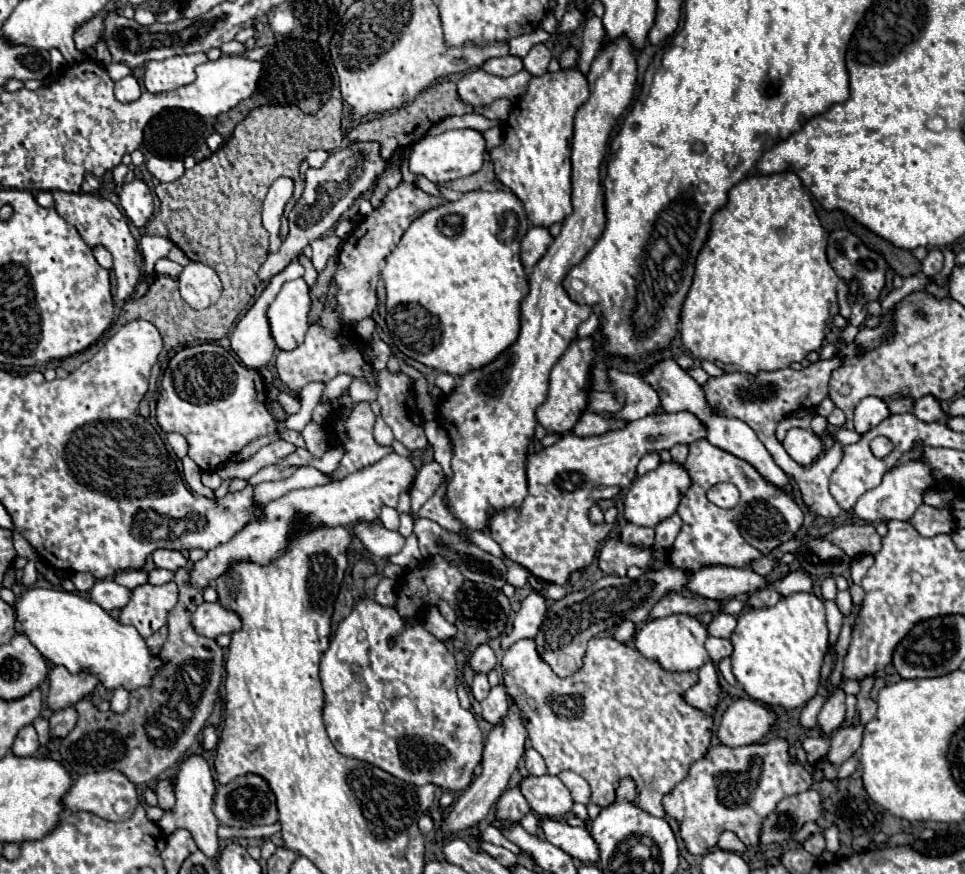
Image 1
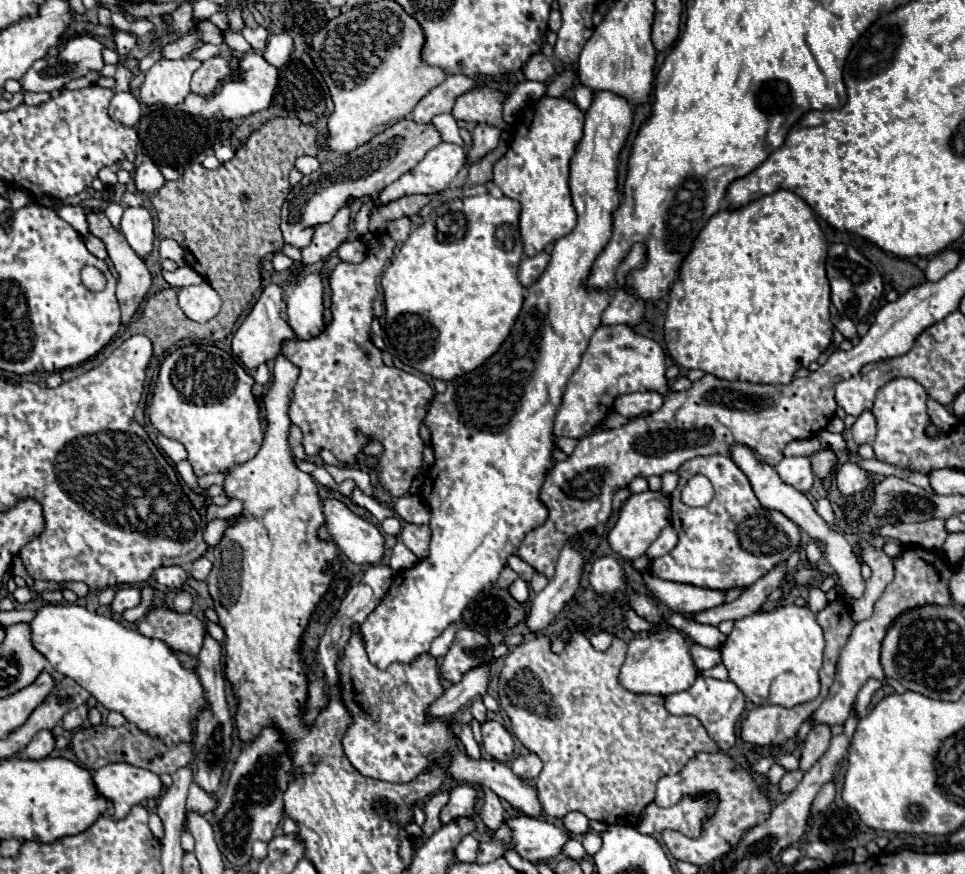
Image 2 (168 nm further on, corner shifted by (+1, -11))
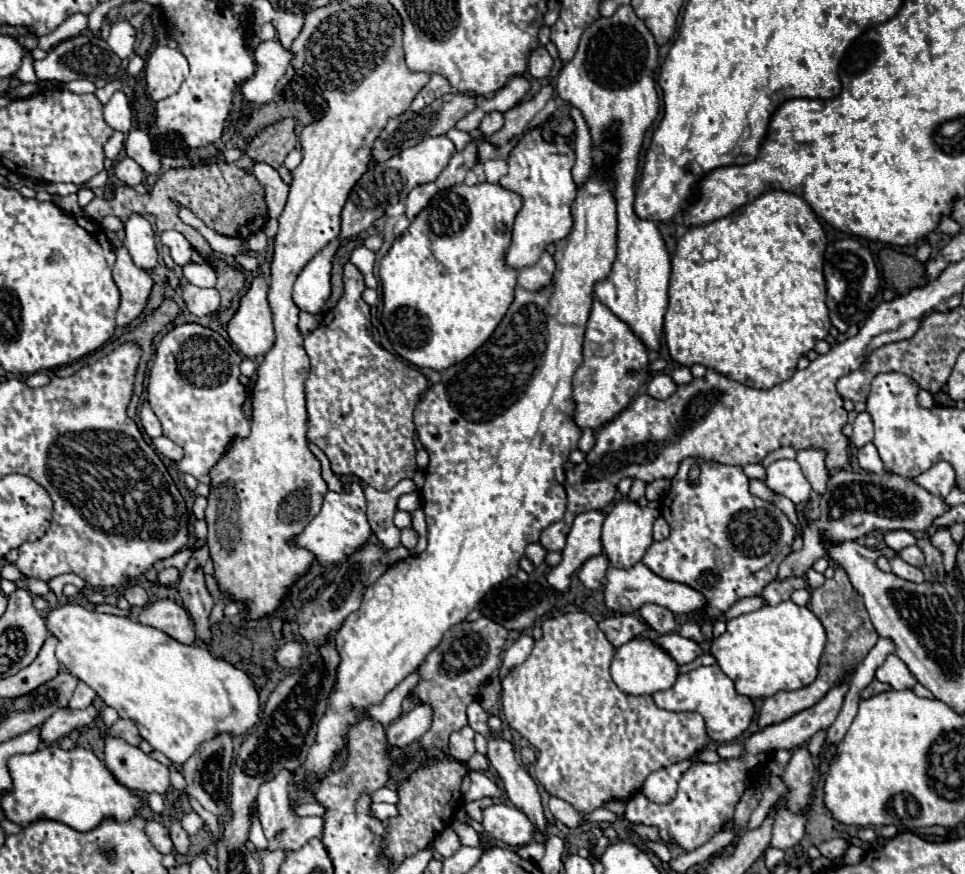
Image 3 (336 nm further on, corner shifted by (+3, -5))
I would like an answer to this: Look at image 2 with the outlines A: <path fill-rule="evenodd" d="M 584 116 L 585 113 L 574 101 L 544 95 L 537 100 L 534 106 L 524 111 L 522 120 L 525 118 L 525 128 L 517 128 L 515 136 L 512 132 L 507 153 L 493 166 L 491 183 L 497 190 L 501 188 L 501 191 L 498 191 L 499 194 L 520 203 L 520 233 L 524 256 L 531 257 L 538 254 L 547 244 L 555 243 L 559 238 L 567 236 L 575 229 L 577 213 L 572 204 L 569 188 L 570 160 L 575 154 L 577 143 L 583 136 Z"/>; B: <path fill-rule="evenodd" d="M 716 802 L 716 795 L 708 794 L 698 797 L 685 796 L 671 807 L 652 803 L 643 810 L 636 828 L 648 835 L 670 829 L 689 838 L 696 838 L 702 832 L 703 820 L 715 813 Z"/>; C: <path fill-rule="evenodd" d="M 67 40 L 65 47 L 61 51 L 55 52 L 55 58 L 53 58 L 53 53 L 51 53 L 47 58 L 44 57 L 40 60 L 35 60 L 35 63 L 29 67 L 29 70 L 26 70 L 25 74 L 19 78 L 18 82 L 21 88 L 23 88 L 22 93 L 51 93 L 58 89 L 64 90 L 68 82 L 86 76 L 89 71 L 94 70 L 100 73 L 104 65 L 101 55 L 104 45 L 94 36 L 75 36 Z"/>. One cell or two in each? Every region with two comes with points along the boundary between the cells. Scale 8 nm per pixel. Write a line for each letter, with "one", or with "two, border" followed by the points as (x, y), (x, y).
A: one
B: one
C: one

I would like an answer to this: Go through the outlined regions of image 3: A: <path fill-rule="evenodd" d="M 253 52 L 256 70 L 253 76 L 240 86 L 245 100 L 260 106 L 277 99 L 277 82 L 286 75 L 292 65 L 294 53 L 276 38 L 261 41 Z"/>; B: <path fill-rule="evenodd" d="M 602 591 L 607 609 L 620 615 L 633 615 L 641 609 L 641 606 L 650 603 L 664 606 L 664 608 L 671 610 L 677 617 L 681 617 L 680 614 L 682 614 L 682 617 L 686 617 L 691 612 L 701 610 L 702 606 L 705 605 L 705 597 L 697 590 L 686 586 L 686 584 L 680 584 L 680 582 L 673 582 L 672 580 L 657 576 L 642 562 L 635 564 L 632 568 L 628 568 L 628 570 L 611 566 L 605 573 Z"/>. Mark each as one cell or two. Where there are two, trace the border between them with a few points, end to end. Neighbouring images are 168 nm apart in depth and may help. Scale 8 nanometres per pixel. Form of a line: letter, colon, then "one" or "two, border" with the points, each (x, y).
A: one
B: one

